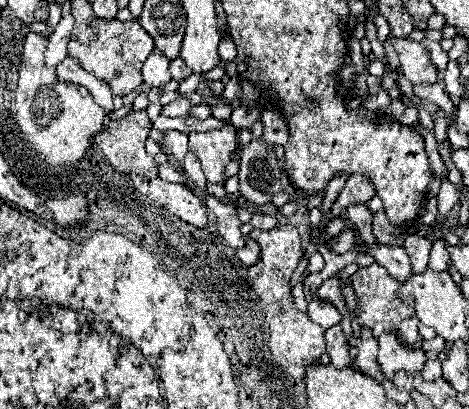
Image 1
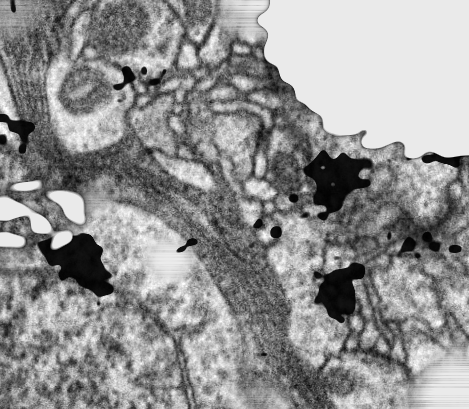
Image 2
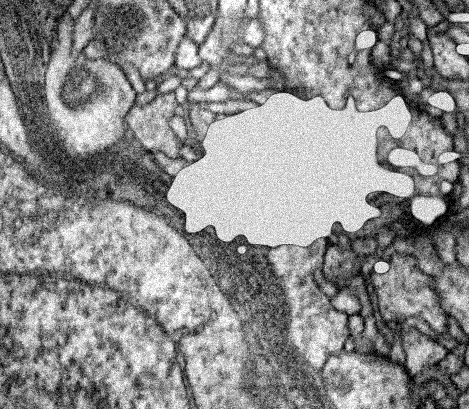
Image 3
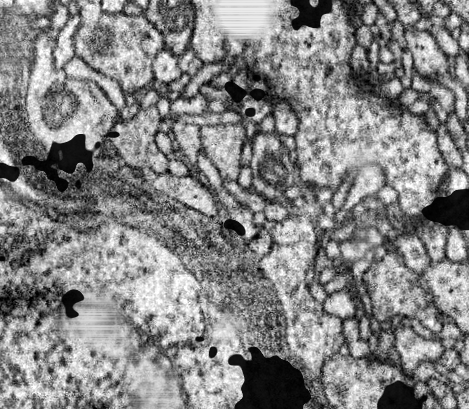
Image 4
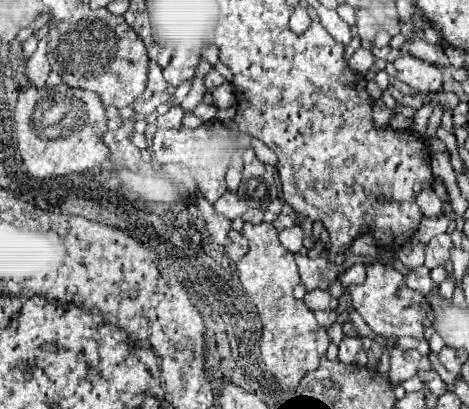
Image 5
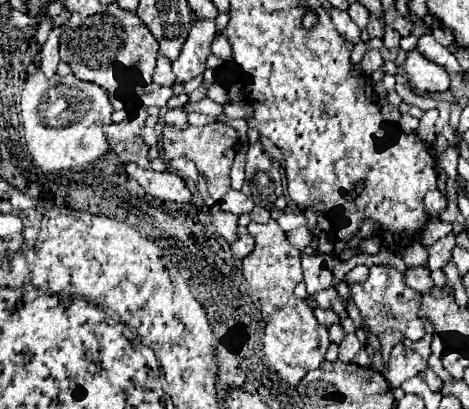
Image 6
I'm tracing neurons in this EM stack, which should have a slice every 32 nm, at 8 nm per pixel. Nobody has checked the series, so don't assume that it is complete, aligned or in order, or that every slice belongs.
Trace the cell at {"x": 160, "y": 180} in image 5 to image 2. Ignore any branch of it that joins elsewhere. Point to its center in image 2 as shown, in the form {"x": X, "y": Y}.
{"x": 195, "y": 174}

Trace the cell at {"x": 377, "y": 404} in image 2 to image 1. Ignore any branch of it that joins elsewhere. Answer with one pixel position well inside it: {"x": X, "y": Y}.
{"x": 352, "y": 408}

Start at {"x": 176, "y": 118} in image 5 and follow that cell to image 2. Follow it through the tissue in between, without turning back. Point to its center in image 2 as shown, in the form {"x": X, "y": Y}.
{"x": 200, "y": 108}

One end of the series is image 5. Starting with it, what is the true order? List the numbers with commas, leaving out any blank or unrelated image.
5, 6, 2, 3, 4, 1

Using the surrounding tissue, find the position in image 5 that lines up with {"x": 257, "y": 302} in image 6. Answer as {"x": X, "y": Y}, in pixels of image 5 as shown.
{"x": 254, "y": 305}

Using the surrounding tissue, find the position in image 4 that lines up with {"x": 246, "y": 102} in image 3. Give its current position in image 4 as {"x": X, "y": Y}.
{"x": 228, "y": 112}

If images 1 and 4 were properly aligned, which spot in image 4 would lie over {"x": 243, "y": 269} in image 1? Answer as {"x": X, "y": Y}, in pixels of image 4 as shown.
{"x": 259, "y": 262}

